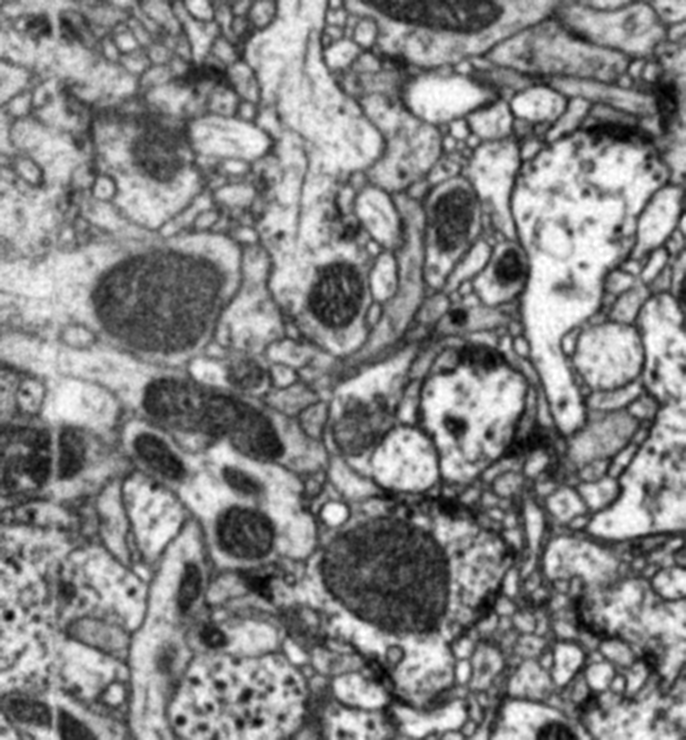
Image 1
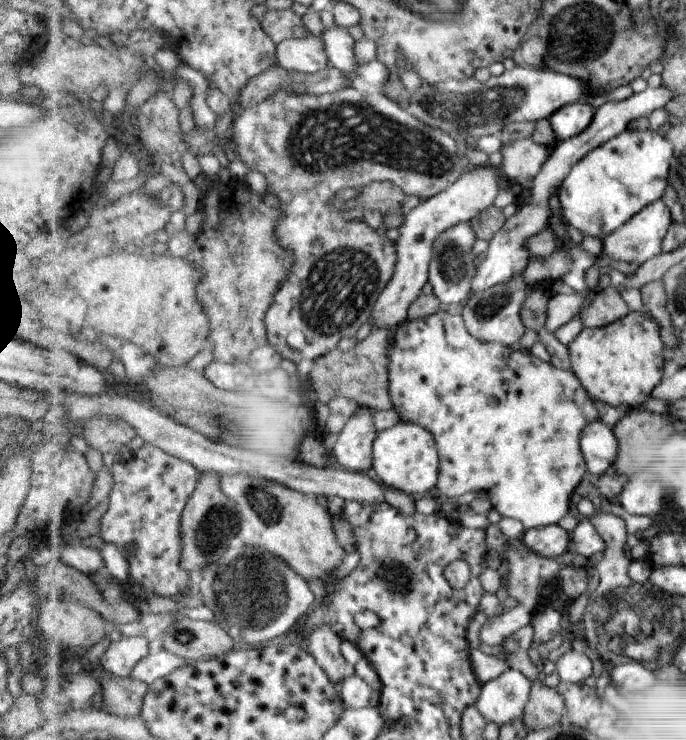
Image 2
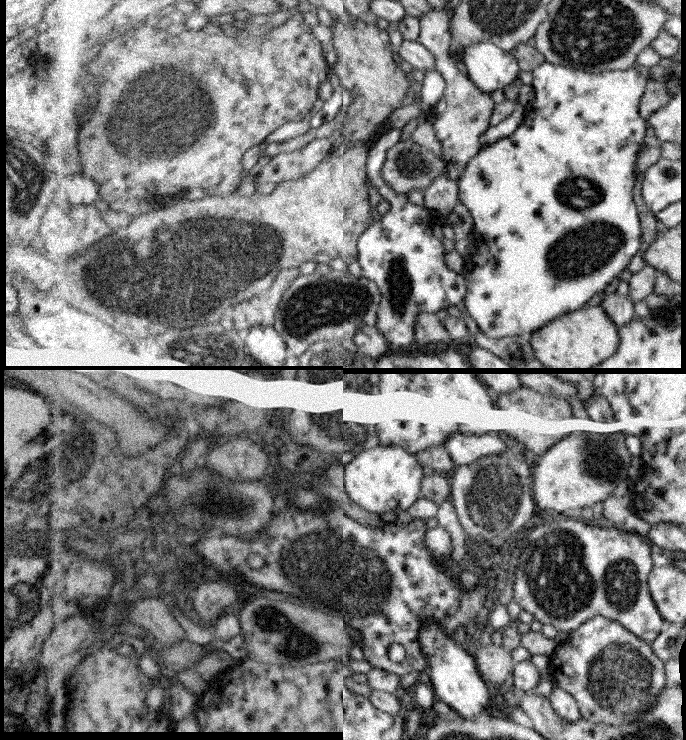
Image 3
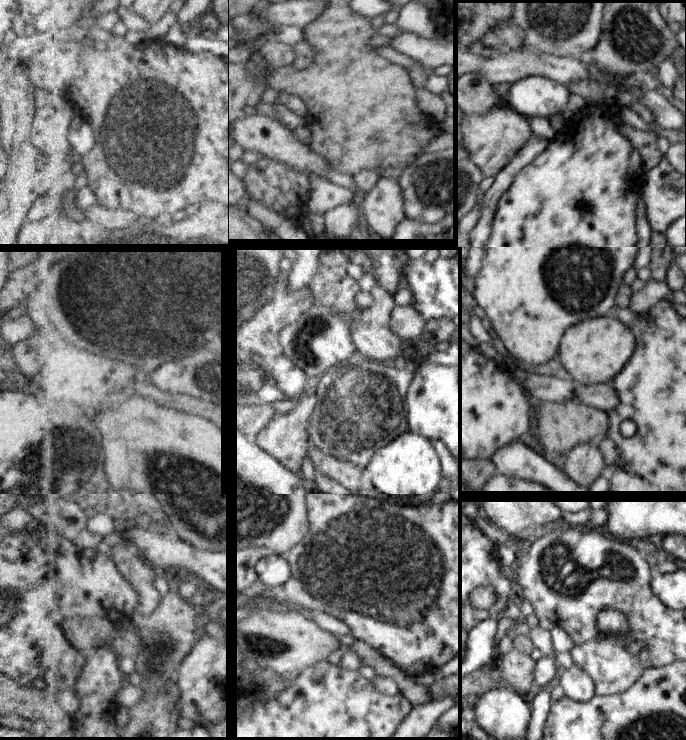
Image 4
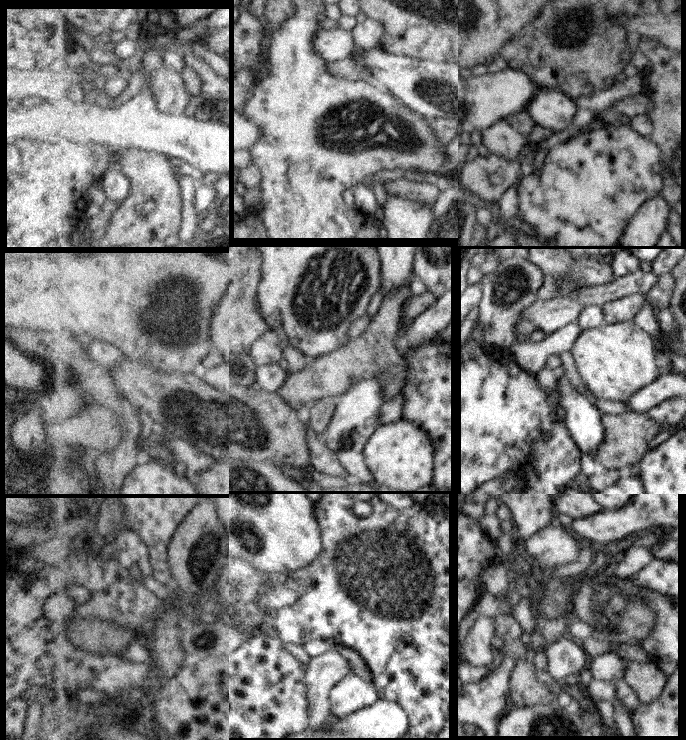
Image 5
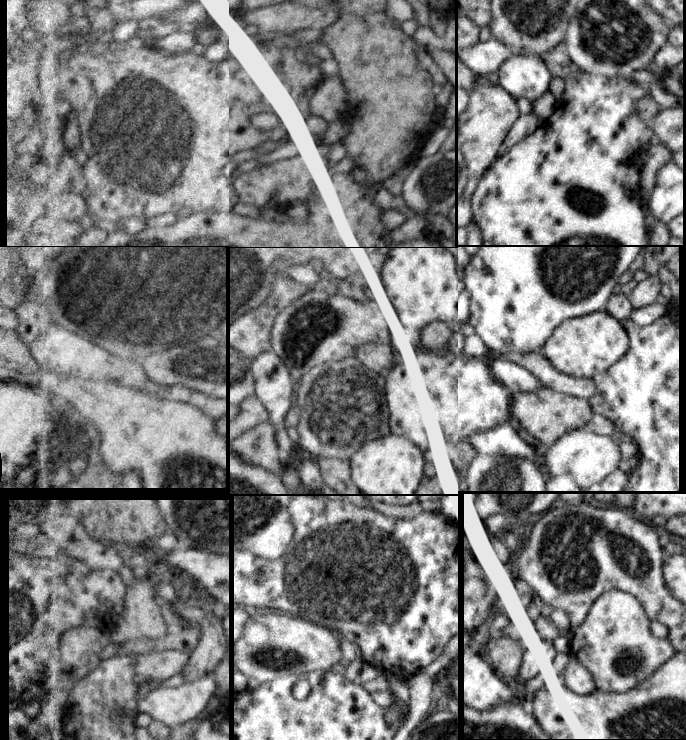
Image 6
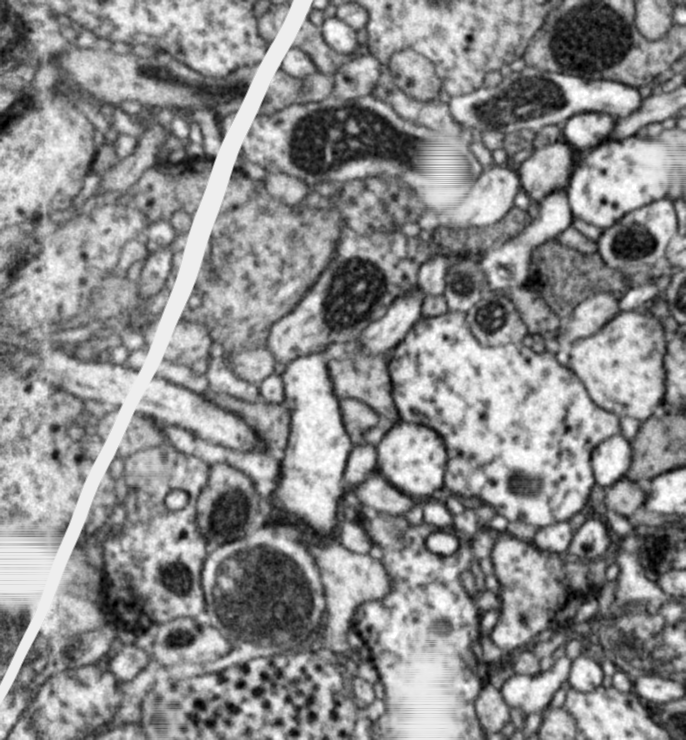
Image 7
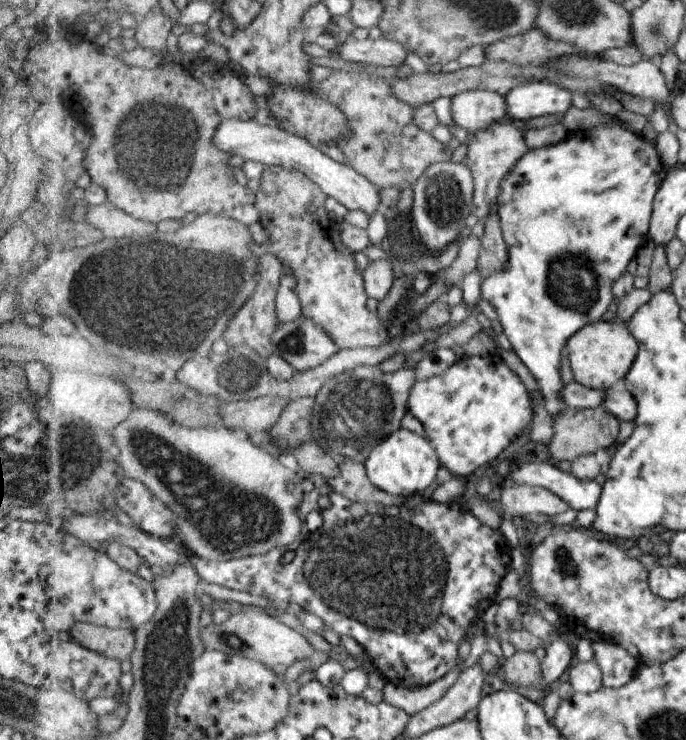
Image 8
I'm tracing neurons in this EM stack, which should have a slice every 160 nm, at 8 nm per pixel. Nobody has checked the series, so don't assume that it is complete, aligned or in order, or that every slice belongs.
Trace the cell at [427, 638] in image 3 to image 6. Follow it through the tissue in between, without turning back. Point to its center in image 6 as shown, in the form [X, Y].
[479, 685]

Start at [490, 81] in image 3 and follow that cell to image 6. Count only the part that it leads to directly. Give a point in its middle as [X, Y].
[527, 76]

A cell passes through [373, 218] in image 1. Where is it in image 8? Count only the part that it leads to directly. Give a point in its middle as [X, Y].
[273, 146]

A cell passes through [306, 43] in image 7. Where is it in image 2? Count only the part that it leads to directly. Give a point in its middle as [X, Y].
[285, 25]

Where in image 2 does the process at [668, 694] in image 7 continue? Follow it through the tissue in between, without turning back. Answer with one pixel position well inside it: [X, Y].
[636, 677]

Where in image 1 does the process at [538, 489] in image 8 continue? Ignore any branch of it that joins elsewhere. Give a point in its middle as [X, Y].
[566, 505]

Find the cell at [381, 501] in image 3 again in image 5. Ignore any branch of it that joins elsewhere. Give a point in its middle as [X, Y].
[403, 456]

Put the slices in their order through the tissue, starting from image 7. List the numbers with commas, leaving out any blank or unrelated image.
7, 2, 5, 1, 8, 4, 6, 3

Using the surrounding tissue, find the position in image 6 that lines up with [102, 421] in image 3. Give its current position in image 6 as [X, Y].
[88, 418]

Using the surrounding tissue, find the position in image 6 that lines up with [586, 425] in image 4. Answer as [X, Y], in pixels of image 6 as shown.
[584, 420]

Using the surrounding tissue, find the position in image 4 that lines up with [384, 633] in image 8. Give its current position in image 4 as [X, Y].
[391, 630]

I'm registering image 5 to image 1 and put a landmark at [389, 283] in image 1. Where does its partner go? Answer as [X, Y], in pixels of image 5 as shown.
[383, 280]

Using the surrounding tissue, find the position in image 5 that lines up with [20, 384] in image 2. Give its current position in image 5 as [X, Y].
[25, 390]

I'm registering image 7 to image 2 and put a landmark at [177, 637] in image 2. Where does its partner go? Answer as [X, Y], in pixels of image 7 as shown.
[183, 640]

